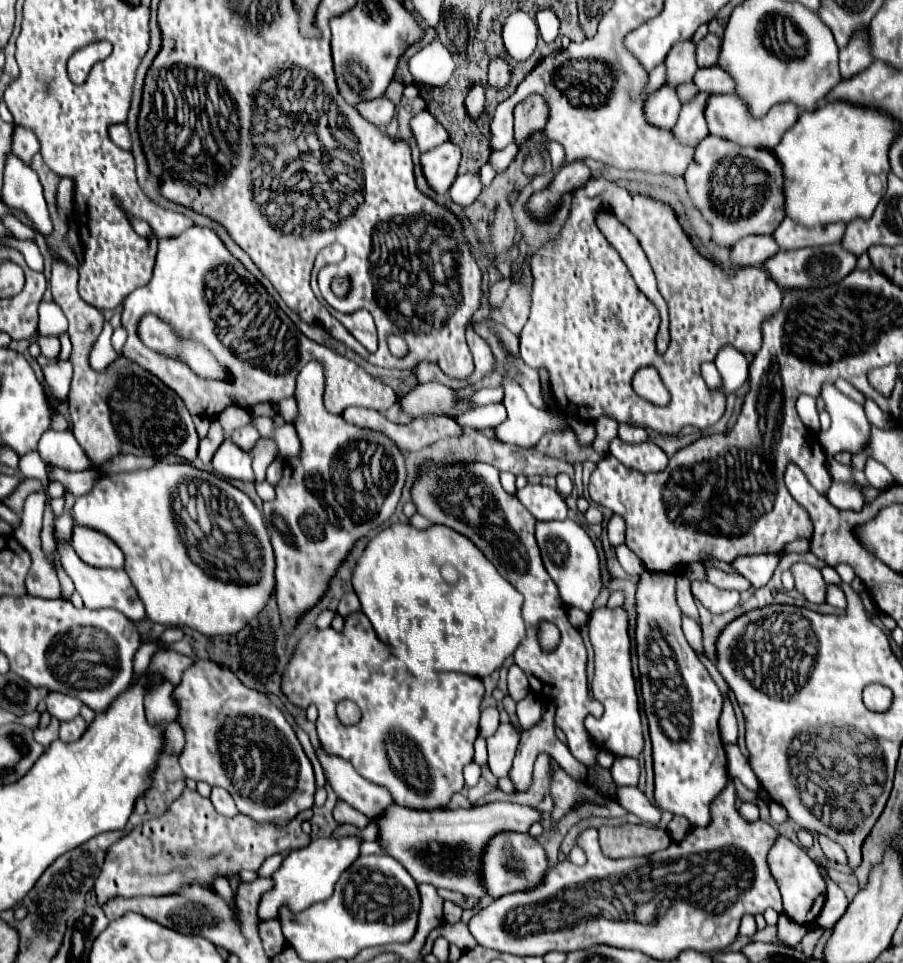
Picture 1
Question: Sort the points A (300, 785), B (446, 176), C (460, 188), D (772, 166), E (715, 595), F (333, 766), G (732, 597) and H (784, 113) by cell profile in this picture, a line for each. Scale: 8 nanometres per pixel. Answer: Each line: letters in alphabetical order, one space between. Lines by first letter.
A
B
C
D
E G
F
H

